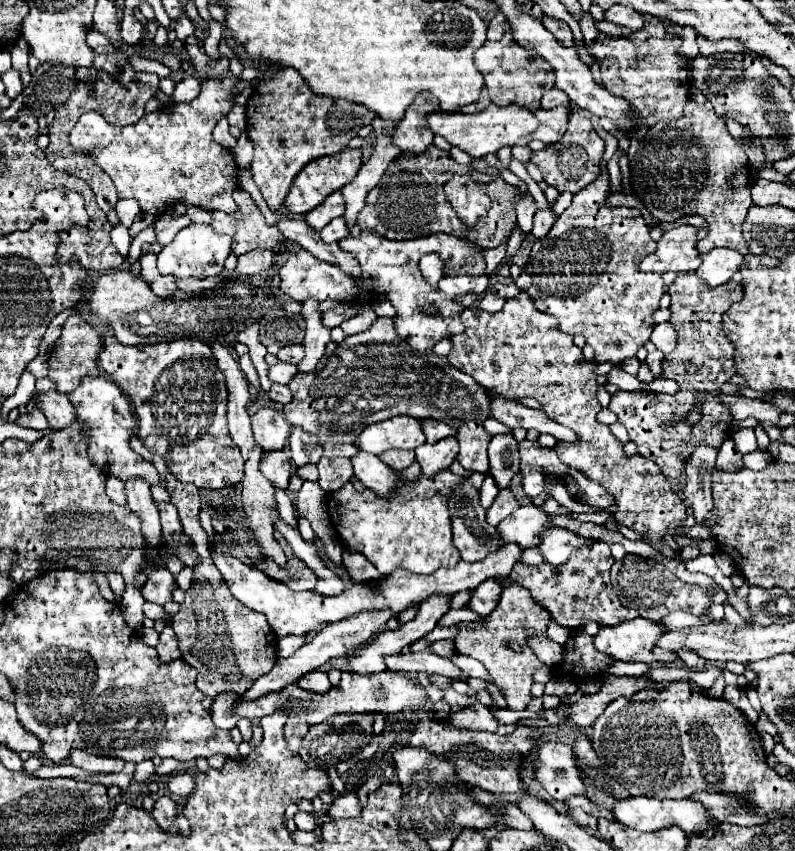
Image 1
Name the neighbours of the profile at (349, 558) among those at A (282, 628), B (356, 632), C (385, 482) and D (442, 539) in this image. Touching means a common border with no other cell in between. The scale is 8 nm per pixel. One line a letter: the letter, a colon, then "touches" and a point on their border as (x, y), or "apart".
A: touches (363, 583)
B: apart
C: apart
D: touches (366, 557)

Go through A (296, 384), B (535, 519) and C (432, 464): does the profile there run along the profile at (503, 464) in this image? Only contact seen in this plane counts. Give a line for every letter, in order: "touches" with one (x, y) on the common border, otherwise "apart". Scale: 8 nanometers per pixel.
A: touches (487, 455)
B: apart
C: apart

